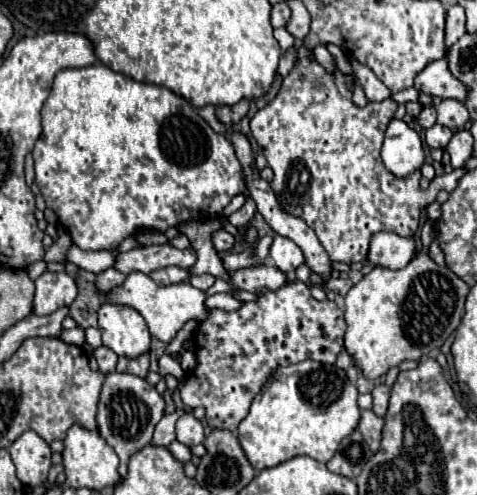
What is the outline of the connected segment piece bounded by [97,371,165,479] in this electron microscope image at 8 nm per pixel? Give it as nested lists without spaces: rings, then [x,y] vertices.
[[[107,373],[105,383],[99,397],[99,411],[97,411],[97,429],[101,437],[115,449],[119,457],[119,475],[125,479],[127,473],[127,461],[129,457],[151,443],[151,435],[159,419],[163,417],[165,401],[155,391],[153,385],[149,385],[145,379],[131,375],[131,373]]]

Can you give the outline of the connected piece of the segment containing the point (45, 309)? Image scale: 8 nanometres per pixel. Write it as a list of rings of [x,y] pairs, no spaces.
[[[45,271],[39,279],[35,279],[35,307],[33,313],[49,315],[61,305],[71,305],[77,297],[77,285],[71,275],[63,273],[51,273]]]

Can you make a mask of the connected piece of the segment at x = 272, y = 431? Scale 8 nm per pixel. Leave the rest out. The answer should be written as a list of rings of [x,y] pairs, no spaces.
[[[303,361],[281,367],[253,399],[249,415],[239,425],[239,443],[249,463],[257,471],[297,455],[309,455],[327,463],[339,449],[339,443],[359,425],[357,395],[357,387],[335,365]]]

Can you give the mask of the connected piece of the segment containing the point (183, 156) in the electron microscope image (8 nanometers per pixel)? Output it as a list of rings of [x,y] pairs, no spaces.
[[[103,63],[81,67],[81,69],[63,69],[57,73],[53,89],[49,93],[49,99],[43,105],[43,131],[39,141],[33,149],[35,159],[35,183],[41,189],[41,195],[49,209],[53,209],[59,217],[59,221],[67,227],[73,243],[85,251],[97,251],[97,249],[113,249],[129,235],[135,235],[141,229],[155,229],[165,231],[167,227],[175,227],[181,221],[199,221],[199,219],[217,219],[233,199],[233,195],[245,191],[243,179],[241,179],[241,163],[235,155],[235,149],[231,141],[225,135],[215,133],[207,121],[193,109],[189,101],[175,95],[171,89],[155,85],[155,83],[141,83],[135,81],[123,73],[115,73]]]

